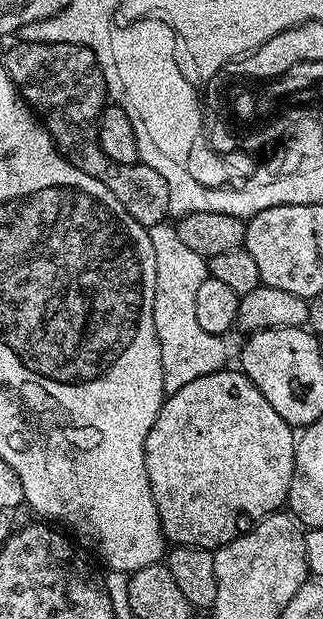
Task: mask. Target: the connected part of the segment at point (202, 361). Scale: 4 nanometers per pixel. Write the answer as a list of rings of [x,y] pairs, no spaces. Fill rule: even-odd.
[[[171,222],[148,228],[148,236],[155,257],[154,325],[162,349],[164,394],[170,396],[178,393],[182,385],[198,381],[198,377],[225,370],[229,366],[228,347],[224,344],[225,336],[206,333],[195,316],[195,294],[202,282],[209,278],[207,260],[183,244]]]

